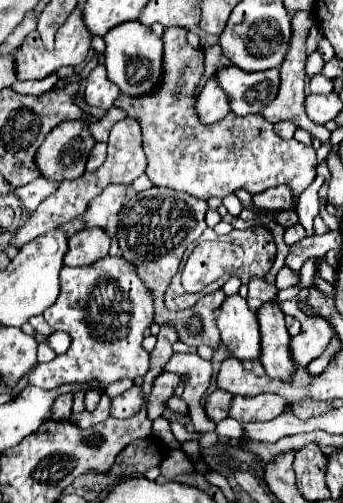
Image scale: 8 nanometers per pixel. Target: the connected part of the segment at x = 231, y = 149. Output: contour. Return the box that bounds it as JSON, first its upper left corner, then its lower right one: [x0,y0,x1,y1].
[116,95,316,201]

